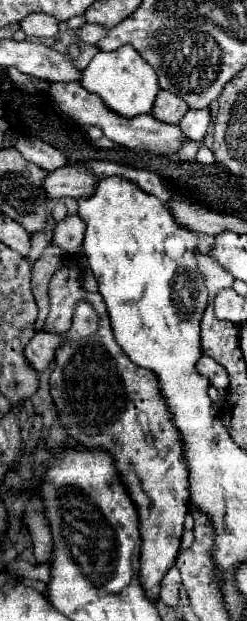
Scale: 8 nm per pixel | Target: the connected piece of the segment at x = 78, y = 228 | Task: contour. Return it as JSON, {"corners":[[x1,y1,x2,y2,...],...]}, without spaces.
{"corners":[[77,214,75,216,67,216,65,220,61,220,55,226,53,244,71,254,83,244,83,236,85,236,85,222]]}

